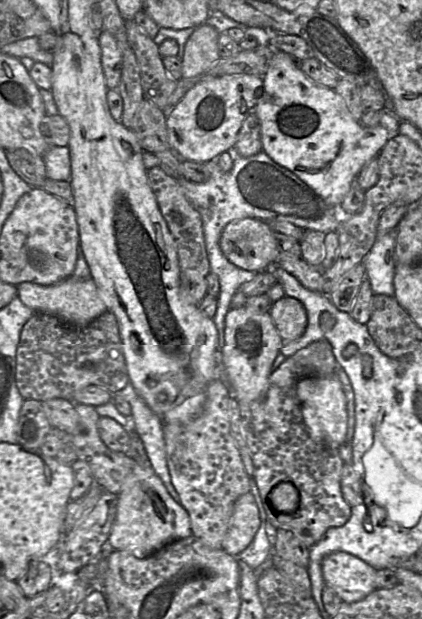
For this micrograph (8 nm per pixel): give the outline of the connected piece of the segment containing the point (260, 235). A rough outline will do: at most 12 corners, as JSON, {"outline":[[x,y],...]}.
{"outline":[[230,222],[220,248],[232,264],[271,271],[281,252],[268,223]]}

